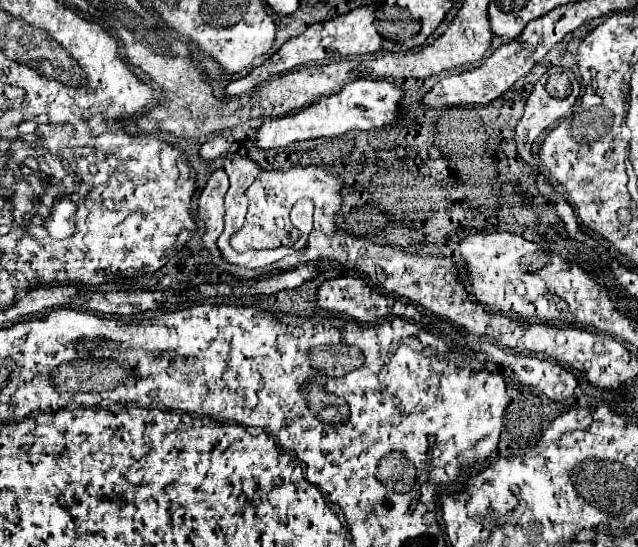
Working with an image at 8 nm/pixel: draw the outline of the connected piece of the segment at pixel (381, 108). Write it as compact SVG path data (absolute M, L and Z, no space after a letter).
M356 79L340 93L320 99L318 103L304 107L294 115L277 117L260 125L254 135L254 145L260 149L272 147L288 147L298 141L318 139L318 137L338 137L352 129L372 129L396 123L396 103L404 91L388 81L370 81L370 79Z

